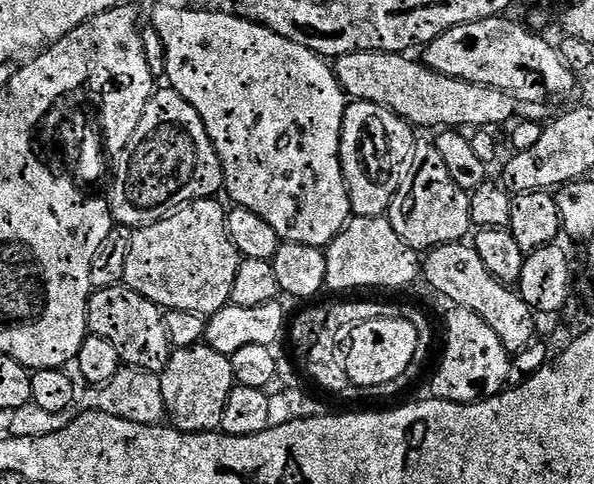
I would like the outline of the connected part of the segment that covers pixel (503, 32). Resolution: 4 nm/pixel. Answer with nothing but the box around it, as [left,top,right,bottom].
[421,17,576,101]

